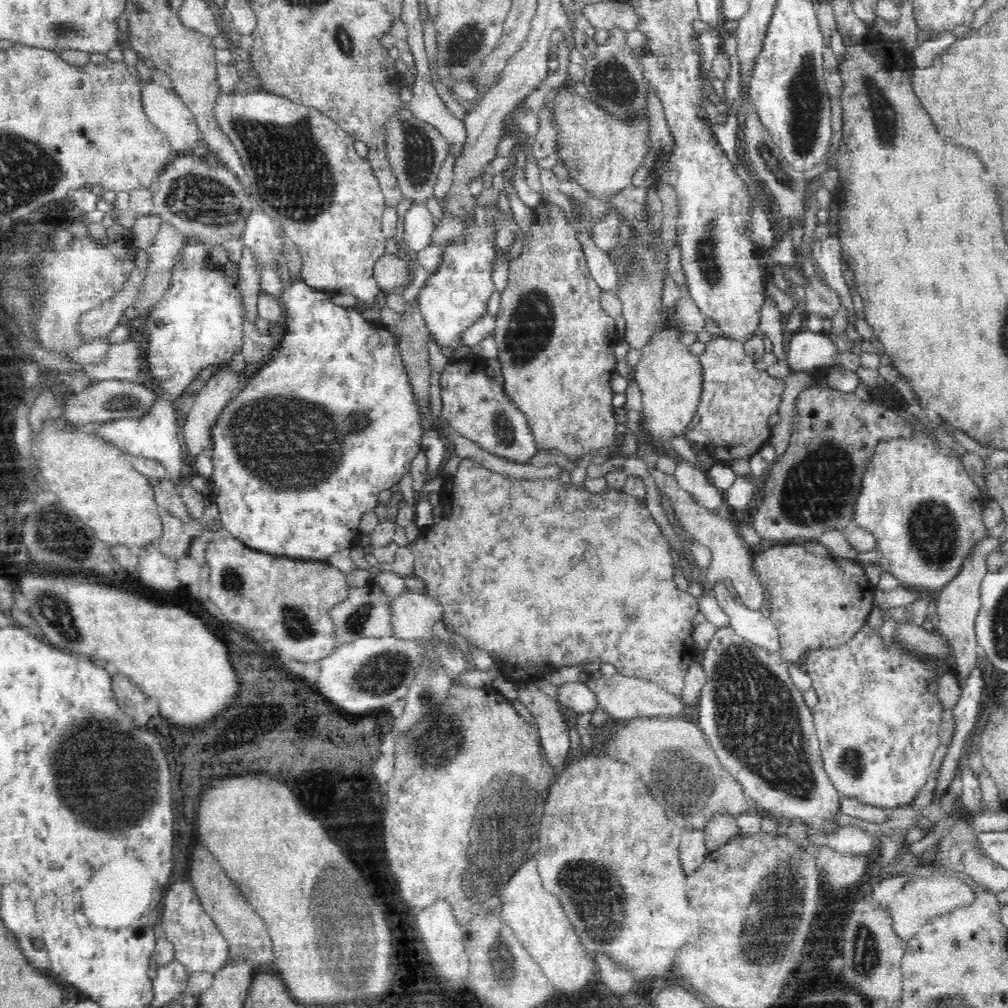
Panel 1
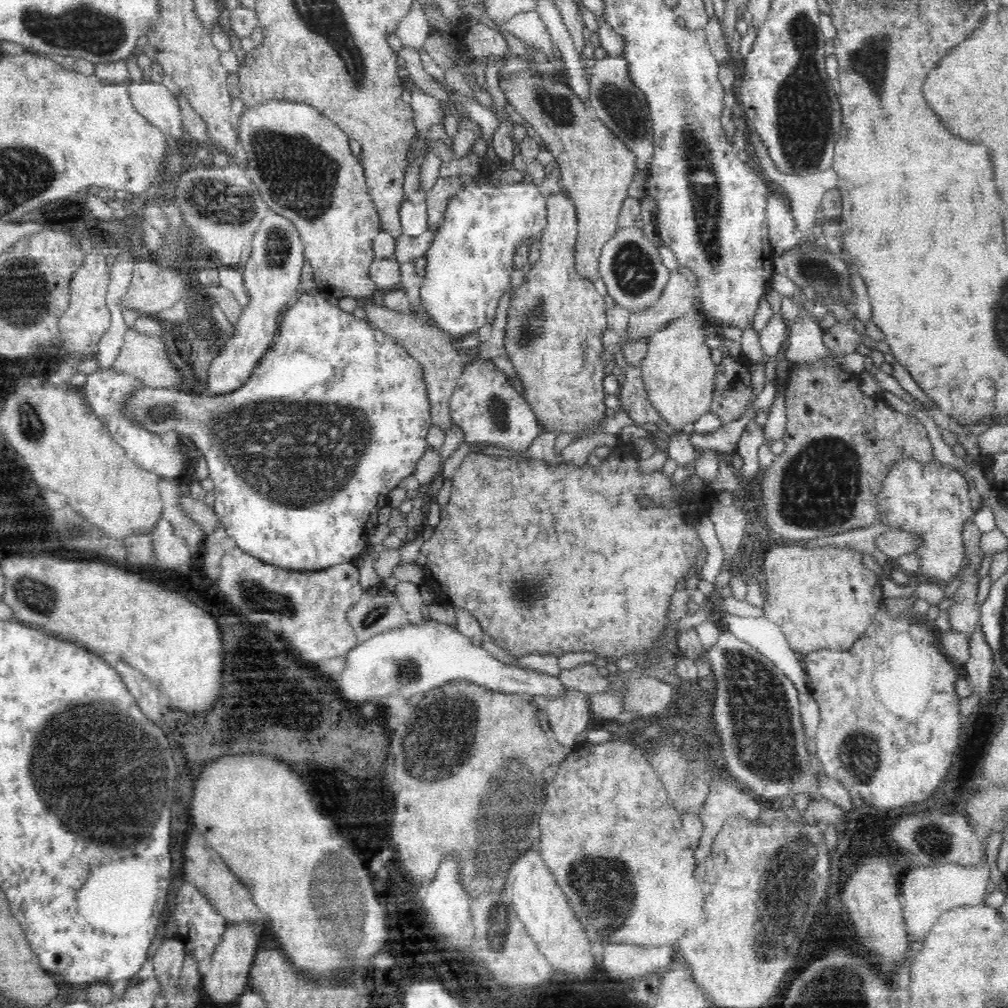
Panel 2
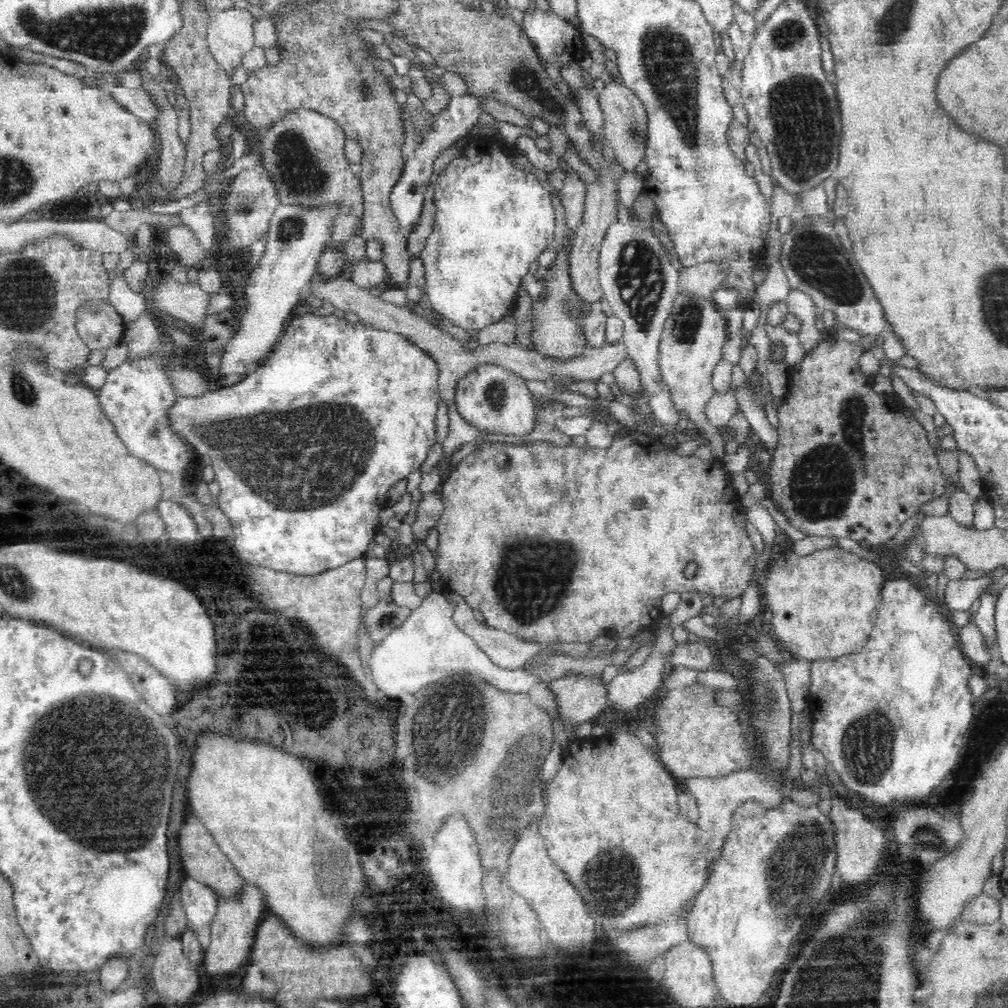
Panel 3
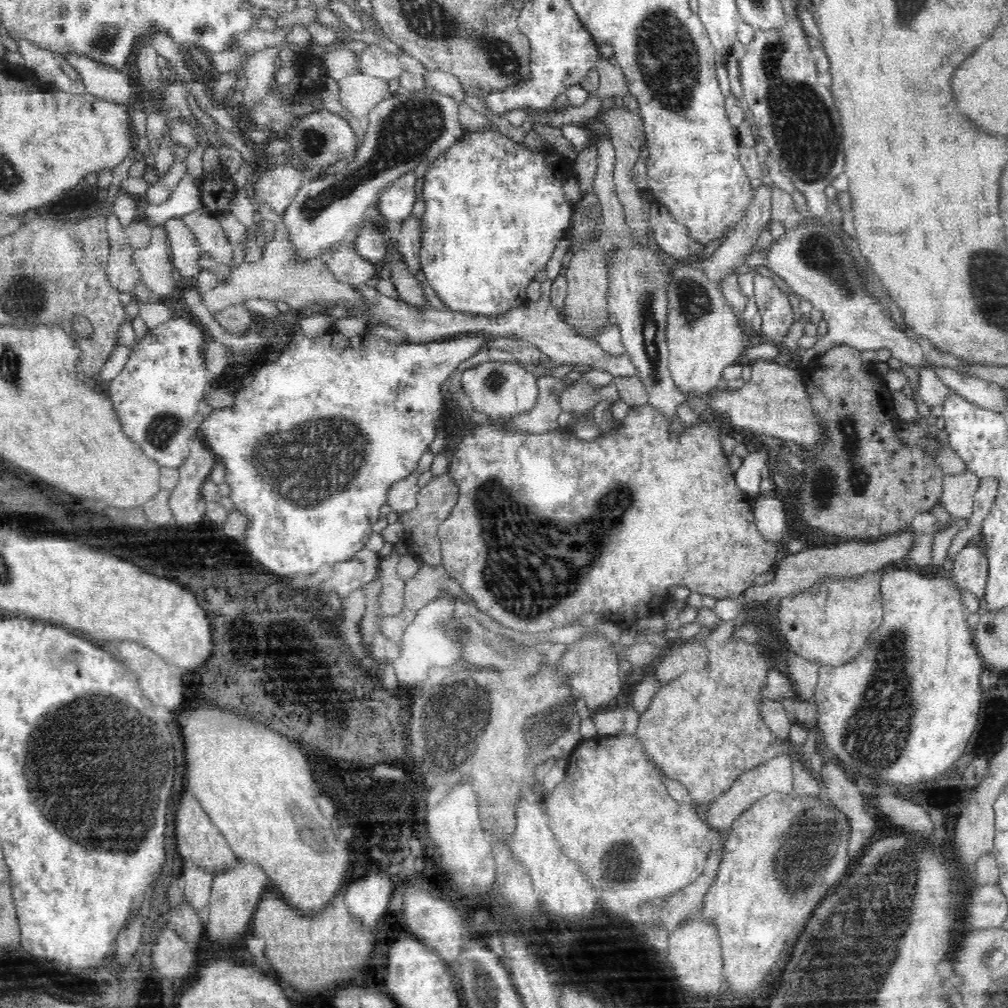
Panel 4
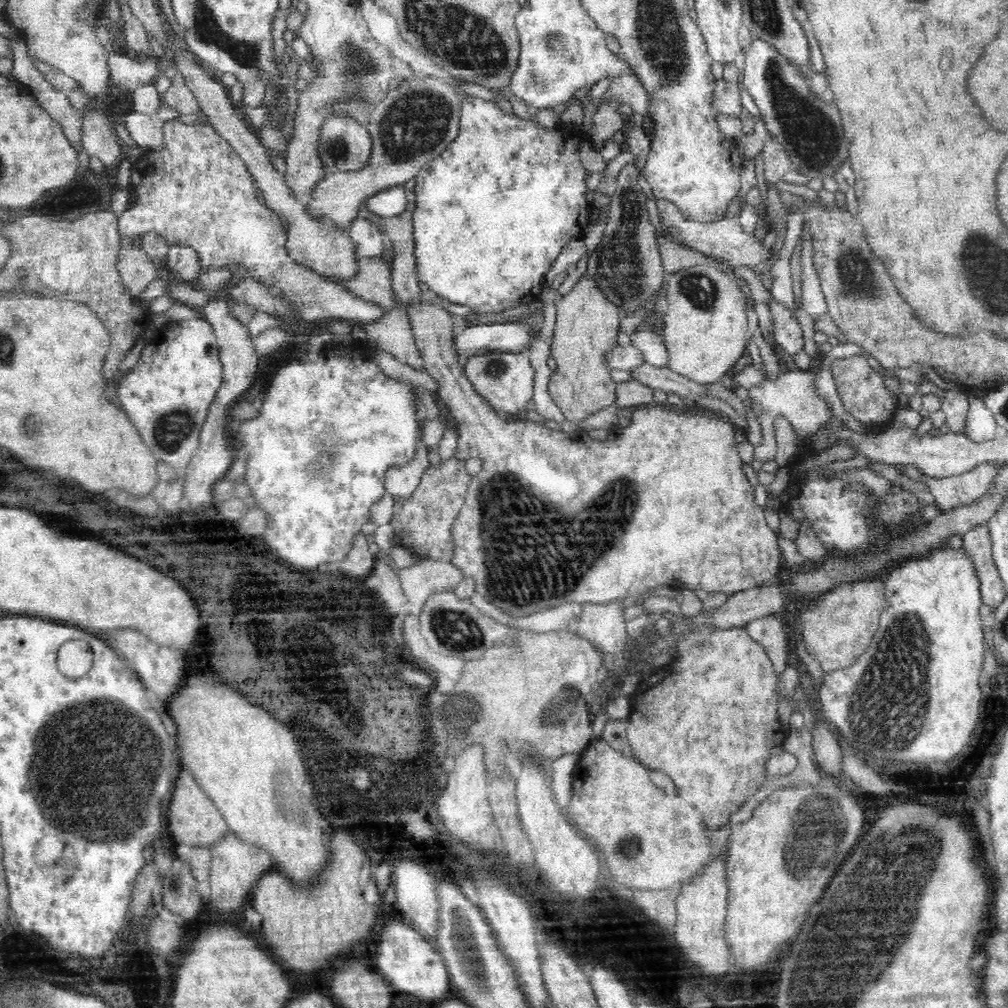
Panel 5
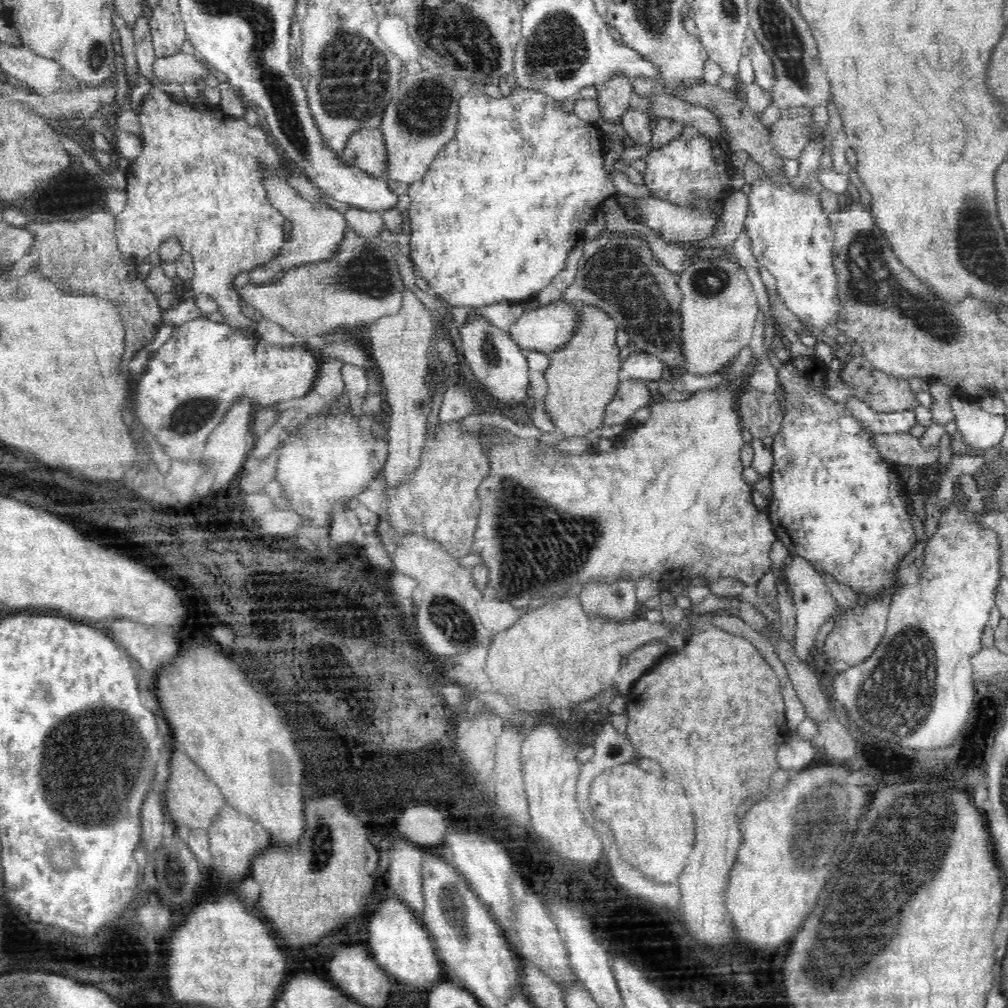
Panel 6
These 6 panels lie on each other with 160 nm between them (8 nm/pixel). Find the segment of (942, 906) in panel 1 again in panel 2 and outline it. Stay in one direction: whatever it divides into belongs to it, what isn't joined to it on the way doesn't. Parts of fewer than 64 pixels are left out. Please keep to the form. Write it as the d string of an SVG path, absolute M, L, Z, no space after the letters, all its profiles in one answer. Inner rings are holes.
M988 862L978 868L966 868L958 864L940 866L915 866L906 871L900 880L898 890L904 898L902 916L904 930L912 942L922 942L934 921L947 910L957 906L972 906L983 903L989 878Z

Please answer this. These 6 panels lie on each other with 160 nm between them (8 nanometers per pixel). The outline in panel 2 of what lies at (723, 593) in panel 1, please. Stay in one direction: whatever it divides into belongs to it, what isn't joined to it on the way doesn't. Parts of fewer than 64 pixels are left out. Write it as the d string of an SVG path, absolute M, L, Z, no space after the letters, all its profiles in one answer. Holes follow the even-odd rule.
M732 613L724 614L719 618L719 621L723 627L732 631L740 640L750 644L750 646L758 650L763 656L766 656L773 664L776 664L776 667L793 682L799 693L809 691L809 676L804 666L802 666L803 662L798 660L797 653L791 649L786 635L778 627L778 624L764 616L753 618L752 616L738 616L738 614Z

